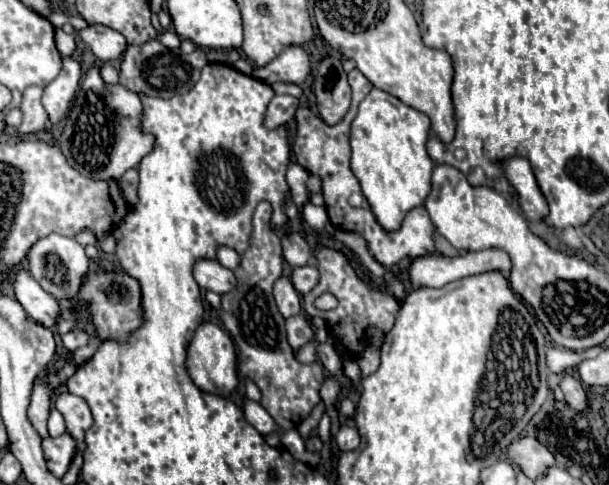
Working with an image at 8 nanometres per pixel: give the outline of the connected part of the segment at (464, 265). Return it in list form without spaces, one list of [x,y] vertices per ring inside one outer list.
[[[488,248],[478,252],[464,252],[454,258],[444,254],[432,254],[416,258],[408,266],[408,276],[414,288],[418,286],[432,286],[440,288],[448,282],[482,274],[488,270],[500,270],[506,278],[512,270],[510,256],[500,248]]]

